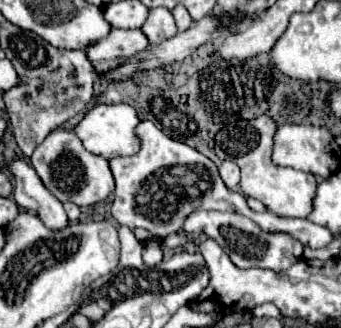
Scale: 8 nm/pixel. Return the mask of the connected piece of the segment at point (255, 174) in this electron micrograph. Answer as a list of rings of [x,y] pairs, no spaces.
[[[260,115],[252,121],[236,119],[228,125],[224,125],[216,137],[214,137],[214,153],[220,161],[228,159],[234,161],[240,171],[240,189],[246,197],[254,197],[262,201],[272,213],[282,217],[306,217],[308,211],[312,211],[312,199],[316,193],[316,177],[308,175],[304,171],[296,171],[292,167],[280,167],[272,161],[272,149],[274,149],[274,135],[276,135],[278,123],[268,117]]]

